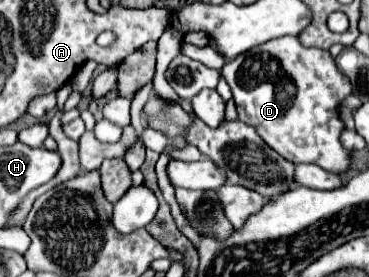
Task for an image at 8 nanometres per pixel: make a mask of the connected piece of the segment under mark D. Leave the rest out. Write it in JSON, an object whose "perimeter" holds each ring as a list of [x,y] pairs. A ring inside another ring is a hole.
{"perimeter":[[[285,35],[227,61],[221,75],[233,91],[239,121],[255,127],[281,157],[291,163],[315,163],[331,173],[349,169],[349,151],[339,141],[345,129],[339,105],[351,95],[351,83],[337,69],[329,51],[303,47],[297,37]]]}

